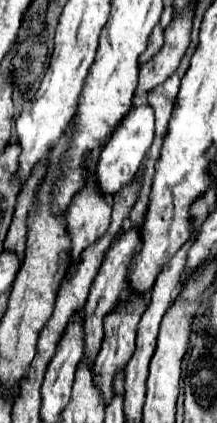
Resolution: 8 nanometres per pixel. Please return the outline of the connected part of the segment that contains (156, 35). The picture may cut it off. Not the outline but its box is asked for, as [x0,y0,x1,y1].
[139,24,163,64]

